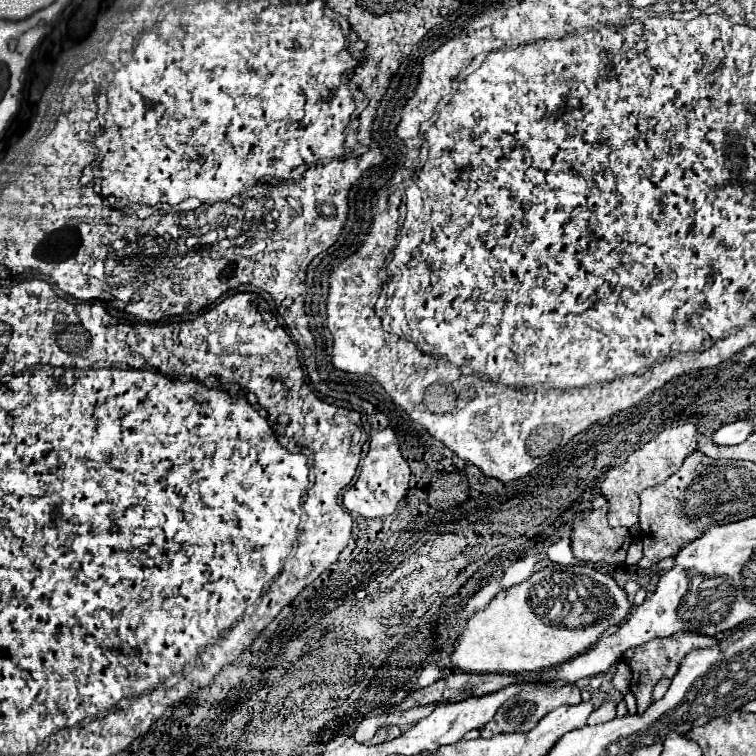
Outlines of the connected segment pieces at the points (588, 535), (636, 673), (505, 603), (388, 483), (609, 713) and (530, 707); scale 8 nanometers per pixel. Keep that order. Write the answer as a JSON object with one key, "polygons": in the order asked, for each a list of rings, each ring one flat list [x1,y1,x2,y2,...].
{"polygons":[[[596,509,586,521,576,521,574,535,570,535,568,539,572,551,576,551,576,559,584,563,606,565,622,565,626,559,626,551,632,543,628,527,614,528,608,525,606,509]],[[678,631,674,633,672,637,666,637,666,639,652,639,640,647,634,647,630,651,626,651,622,655,622,659,628,663,630,671,632,671,632,683,630,683,630,691,634,693,636,697,636,705,638,705,638,715,644,713,650,703,652,703,652,689,654,685,662,679,662,677,674,677,676,671,678,671,678,665,680,661,692,651,692,649,698,649,698,647,712,647,712,645,718,645,718,639,716,637,704,637,704,635,698,635,698,633,688,633,688,631]],[[552,565,550,569,534,573,524,583,514,585,508,591,500,591,484,611,474,613,464,625,464,631,458,635,450,661,452,667,462,673,536,673,554,669,574,655,588,651,608,627,620,625,630,607,632,601,610,575,606,577,598,569,584,565]],[[366,401,362,402,361,407,366,409,368,421,372,425,371,442,364,459,364,467,360,469,358,481,350,489,346,489,342,503,350,513,358,513,366,519,376,519,376,517,386,517,394,513,398,501,406,495,408,481,410,481,410,467,402,457,396,431,390,425,388,417,376,411,374,406]],[[606,701,598,709,594,709,594,713,588,717,588,725,598,725,598,723,610,721,614,717,616,717,616,705,610,703,610,701]],[[566,685,566,687,532,687,526,691,520,691,518,695,514,695,514,699,508,699,502,707,498,707,494,719,490,723,486,723,486,727,480,727,480,737,492,737,498,733,526,733,530,729,536,727,536,723,550,713,552,709,560,707,560,705,576,705,580,703,580,689,576,685]]]}

